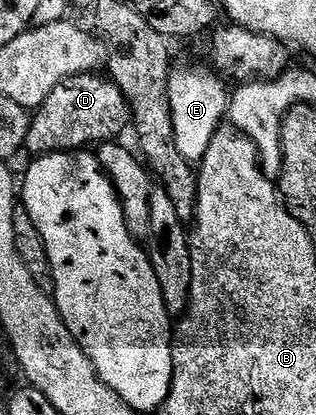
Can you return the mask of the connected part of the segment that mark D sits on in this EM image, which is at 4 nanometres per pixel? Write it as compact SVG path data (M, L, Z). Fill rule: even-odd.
M98 73L73 75L64 81L60 81L60 85L56 85L56 89L52 89L52 93L48 93L45 101L33 112L26 129L25 150L27 152L31 151L31 156L34 157L52 155L63 145L67 151L80 151L89 148L91 146L89 143L101 145L117 140L119 138L118 134L125 127L127 130L131 123L130 102L123 97L122 91L114 84L113 79L109 77L101 79Z

